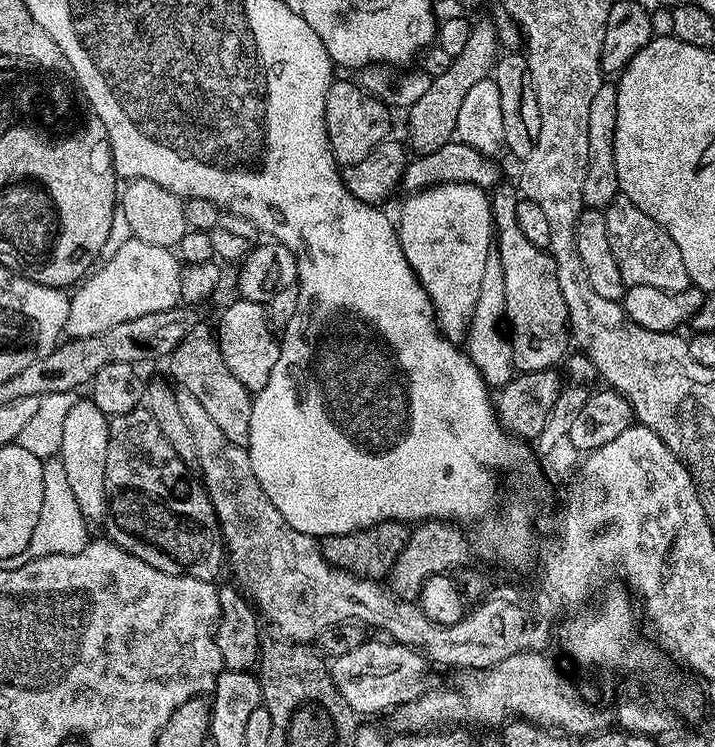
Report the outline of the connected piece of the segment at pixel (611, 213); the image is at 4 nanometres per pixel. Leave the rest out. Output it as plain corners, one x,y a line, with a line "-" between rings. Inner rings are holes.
622,194
608,205
604,217
606,234
610,238
618,270
622,270
625,285
654,286
663,292
685,292
689,288
686,262
682,262
678,245
661,224
642,214
642,210
638,210
638,206

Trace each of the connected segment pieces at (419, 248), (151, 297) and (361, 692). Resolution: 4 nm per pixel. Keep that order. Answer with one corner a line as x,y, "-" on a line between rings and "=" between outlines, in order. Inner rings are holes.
435,184
407,199
400,208
400,224
398,220
400,248
432,300
440,331
453,342
463,341
478,302
486,258
494,248
489,193
476,184
=
135,238
126,241
71,293
67,335
75,338
98,334
110,330
110,326
118,326
118,322
130,322
130,318
142,318
142,314
158,314
158,310
177,307
181,303
181,267
173,249
150,246
150,242
=
369,639
362,646
350,650
350,654
335,657
330,664
332,681
334,686
338,686
338,694
342,694
349,706
364,718
372,718
375,712
387,713
395,705
410,702
425,687
425,657
407,644
380,640

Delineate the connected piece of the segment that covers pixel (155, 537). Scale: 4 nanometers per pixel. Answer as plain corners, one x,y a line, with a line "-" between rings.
141,406
132,412
111,417
106,450
106,536
122,550
134,554
134,558
142,558
142,562
154,566
154,570
212,582
220,572
220,563
225,563
226,545
212,500
204,491
203,483
195,475
192,477
188,468
189,465
176,453
174,446
162,438
158,422
154,422
147,407

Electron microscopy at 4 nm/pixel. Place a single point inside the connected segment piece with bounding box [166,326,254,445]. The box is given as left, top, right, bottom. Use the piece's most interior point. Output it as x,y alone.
196,363

